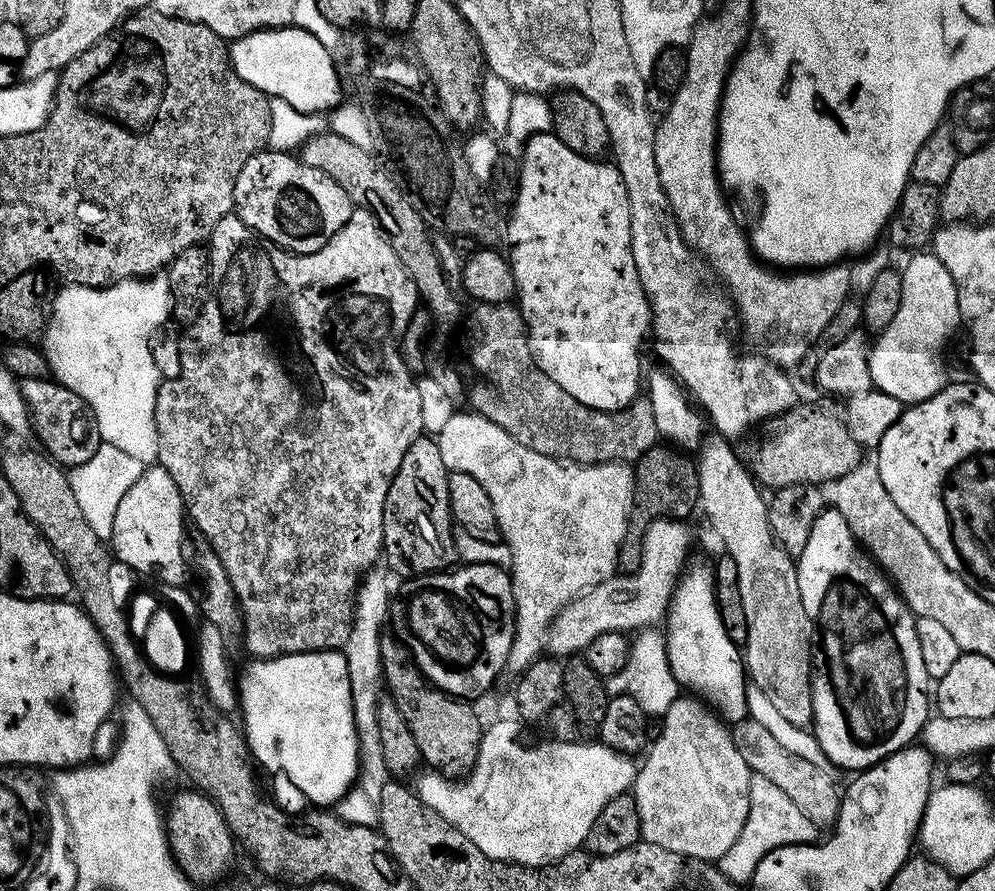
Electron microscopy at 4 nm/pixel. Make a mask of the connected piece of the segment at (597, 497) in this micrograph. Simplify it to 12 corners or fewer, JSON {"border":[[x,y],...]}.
{"border":[[478,412],[438,435],[510,546],[517,645],[617,575],[627,463],[574,464]]}

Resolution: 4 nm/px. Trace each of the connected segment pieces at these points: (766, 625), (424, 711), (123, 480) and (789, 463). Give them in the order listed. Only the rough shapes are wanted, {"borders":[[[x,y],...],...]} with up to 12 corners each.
{"borders":[[[719,434],[698,499],[738,566],[742,656],[785,718],[812,723],[814,625],[761,489]],[[381,636],[384,683],[423,763],[448,779],[476,762],[471,703],[426,686],[408,649]],[[101,443],[67,473],[82,514],[112,539],[122,494],[145,465]],[[828,404],[762,445],[765,489],[850,474],[862,447]]]}

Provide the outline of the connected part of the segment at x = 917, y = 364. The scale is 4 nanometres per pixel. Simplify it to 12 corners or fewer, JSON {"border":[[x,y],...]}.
{"border":[[920,250],[879,333],[874,384],[911,406],[950,383],[950,270]]}

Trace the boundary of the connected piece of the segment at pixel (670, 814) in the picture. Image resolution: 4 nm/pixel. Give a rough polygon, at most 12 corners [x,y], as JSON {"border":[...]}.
{"border":[[703,700],[665,710],[630,789],[643,843],[719,861],[754,774]]}

